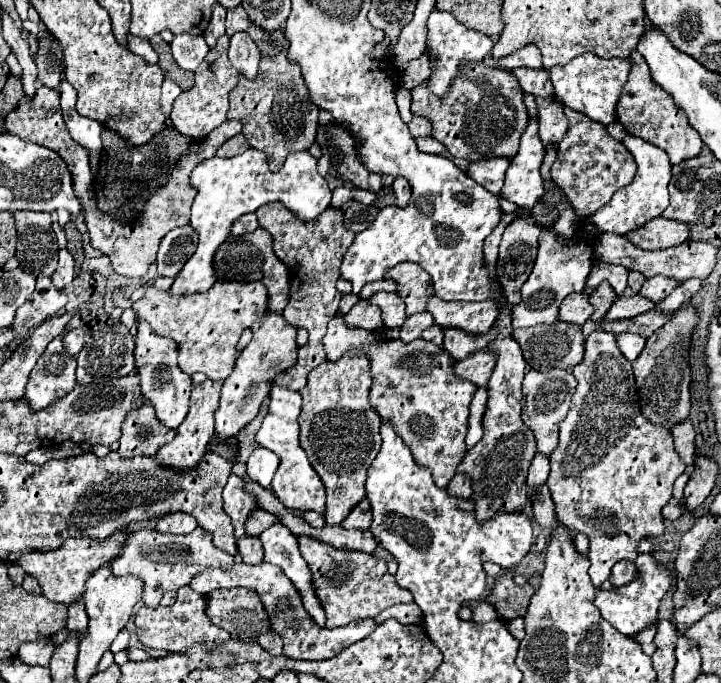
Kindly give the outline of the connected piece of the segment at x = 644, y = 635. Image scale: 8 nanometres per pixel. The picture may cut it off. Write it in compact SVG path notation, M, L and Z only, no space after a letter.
M653 623L653 625L647 625L643 631L635 633L631 639L635 639L639 645L647 645L647 643L651 643L651 641L655 639L655 633L657 633L657 623Z

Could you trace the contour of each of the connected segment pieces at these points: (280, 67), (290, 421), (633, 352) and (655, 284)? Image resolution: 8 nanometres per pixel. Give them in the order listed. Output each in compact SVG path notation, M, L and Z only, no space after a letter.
M239 5L227 11L227 35L235 31L245 31L257 41L257 47L261 49L261 73L257 75L257 81L239 77L237 87L229 93L227 117L239 119L243 123L243 135L249 145L263 151L267 155L269 167L273 171L279 171L289 153L307 151L315 143L319 109L309 101L309 91L301 81L301 71L297 69L297 65L291 65L285 59L287 41L281 29L277 33L265 33L263 29L257 29L251 21L247 21L247 13Z
M277 387L271 391L271 403L269 403L269 413L263 419L261 429L255 435L255 441L261 447L273 449L273 453L279 457L279 469L273 477L273 493L277 499L287 505L287 509L297 509L297 511L317 511L319 515L325 515L326 511L326 491L321 485L321 479L317 477L315 469L309 465L309 459L305 451L299 445L299 431L297 427L297 415L301 411L301 395L283 387Z
M619 333L619 335L615 335L615 339L627 361L635 361L641 355L645 341L647 341L645 337L639 337L635 333Z
M657 275L657 277L647 279L647 281L643 283L639 295L641 295L641 297L647 297L647 299L653 301L653 303L661 303L661 301L675 289L675 285L679 285L679 283L673 281L673 279L669 279L669 277Z

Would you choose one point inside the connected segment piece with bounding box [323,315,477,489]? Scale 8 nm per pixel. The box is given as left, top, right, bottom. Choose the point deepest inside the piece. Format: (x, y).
(414, 388)

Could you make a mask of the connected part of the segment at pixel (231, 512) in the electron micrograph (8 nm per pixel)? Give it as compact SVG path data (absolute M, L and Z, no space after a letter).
M231 475L225 489L223 489L223 509L231 517L235 537L243 537L245 517L255 509L255 499L243 491L243 481L237 475Z

